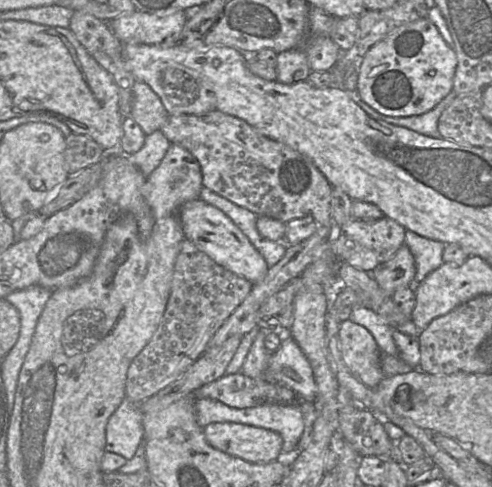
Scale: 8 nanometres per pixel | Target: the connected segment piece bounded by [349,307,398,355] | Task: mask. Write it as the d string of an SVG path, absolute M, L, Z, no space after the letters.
M353 307L349 320L365 327L374 337L380 351L389 355L398 355L393 339L393 329L374 311L366 307Z

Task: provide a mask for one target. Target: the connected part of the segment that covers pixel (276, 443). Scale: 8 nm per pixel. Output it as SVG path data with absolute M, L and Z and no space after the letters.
M223 422L211 423L203 430L212 447L250 463L270 463L282 454L281 435L269 429Z

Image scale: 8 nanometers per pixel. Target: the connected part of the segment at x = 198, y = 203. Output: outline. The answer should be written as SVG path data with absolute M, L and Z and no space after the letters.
M198 198L182 205L179 219L185 239L192 242L218 265L243 277L253 285L265 278L269 266L264 257L223 211Z

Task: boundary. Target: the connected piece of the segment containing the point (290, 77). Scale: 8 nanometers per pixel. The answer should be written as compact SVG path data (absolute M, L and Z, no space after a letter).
M292 49L277 54L276 77L283 84L307 81L311 69L303 49Z

